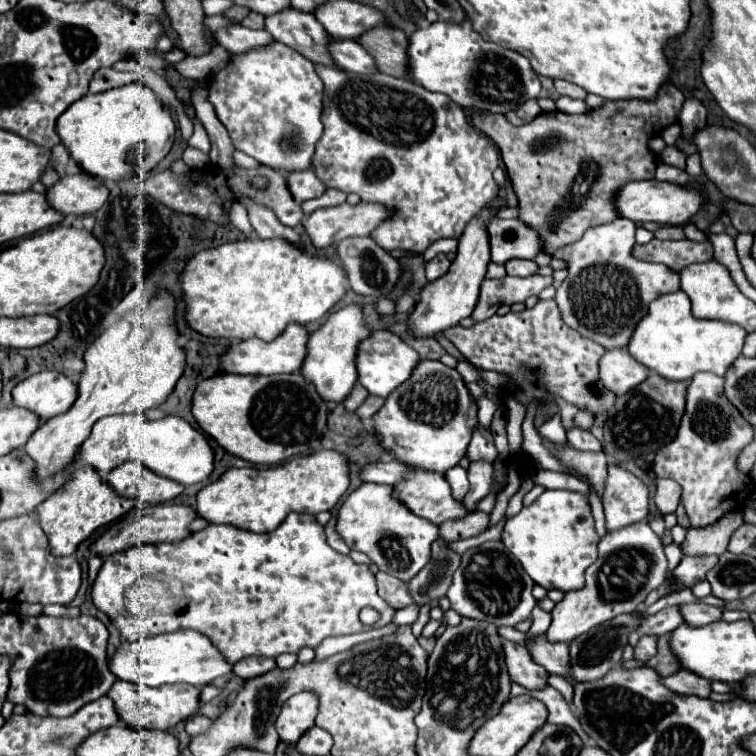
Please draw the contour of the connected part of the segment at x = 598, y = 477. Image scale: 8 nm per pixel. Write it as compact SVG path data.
M543 439L543 443L563 461L563 465L577 469L581 475L585 475L597 487L599 495L603 495L603 483L607 477L607 461L601 451L599 453L579 453L571 445L565 445L563 449L555 449L551 441Z

